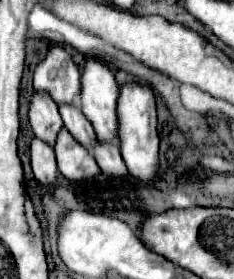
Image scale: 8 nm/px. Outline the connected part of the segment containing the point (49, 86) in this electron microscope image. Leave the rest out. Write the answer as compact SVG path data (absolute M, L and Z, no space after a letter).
M54 46L36 66L34 90L46 92L56 104L76 104L80 100L80 72L64 48Z

